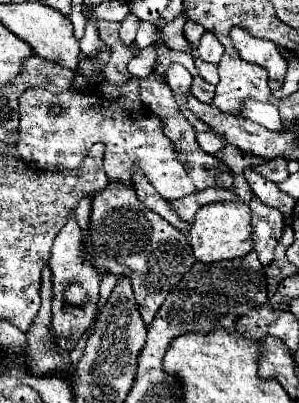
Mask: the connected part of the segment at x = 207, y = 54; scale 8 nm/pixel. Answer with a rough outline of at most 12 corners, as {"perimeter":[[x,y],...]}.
{"perimeter":[[205,32],[197,52],[201,60],[219,64],[223,44]]}

